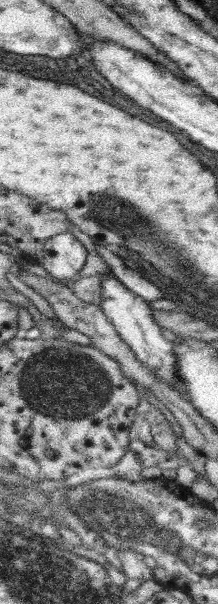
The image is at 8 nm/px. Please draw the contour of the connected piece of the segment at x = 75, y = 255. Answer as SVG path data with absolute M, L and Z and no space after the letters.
M71 233L49 238L45 244L41 267L59 279L75 278L87 262L87 250Z

